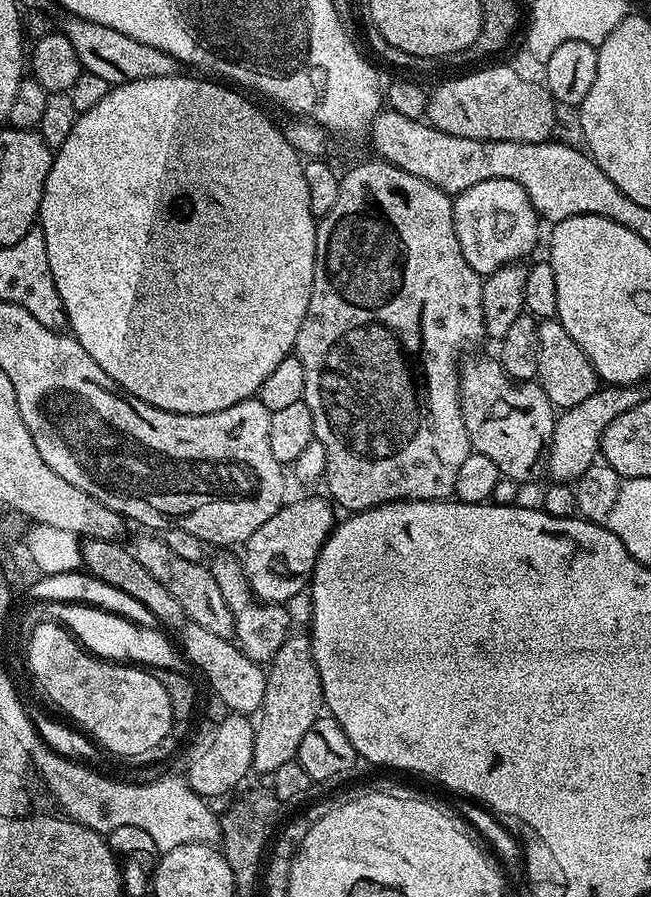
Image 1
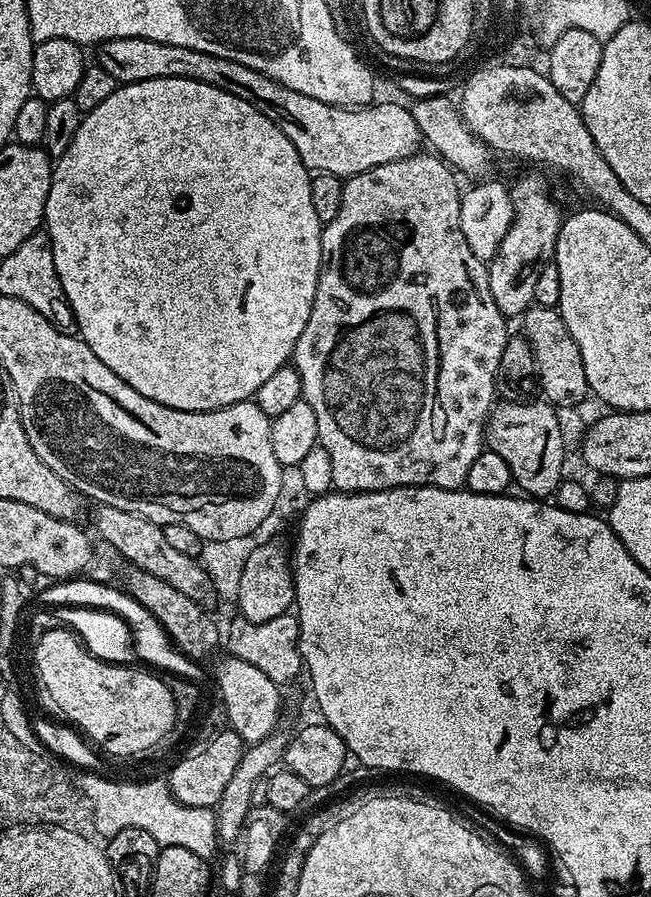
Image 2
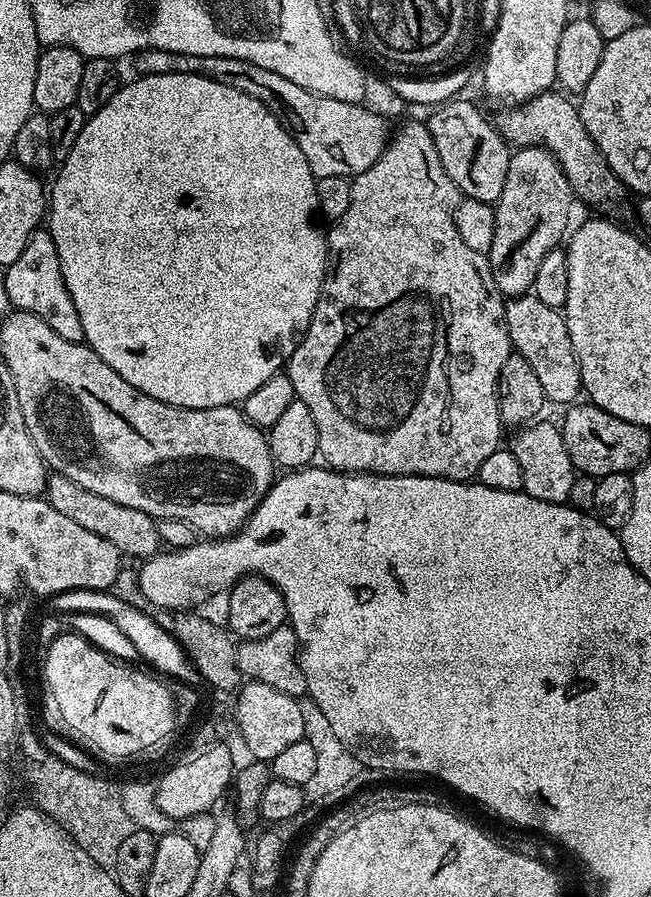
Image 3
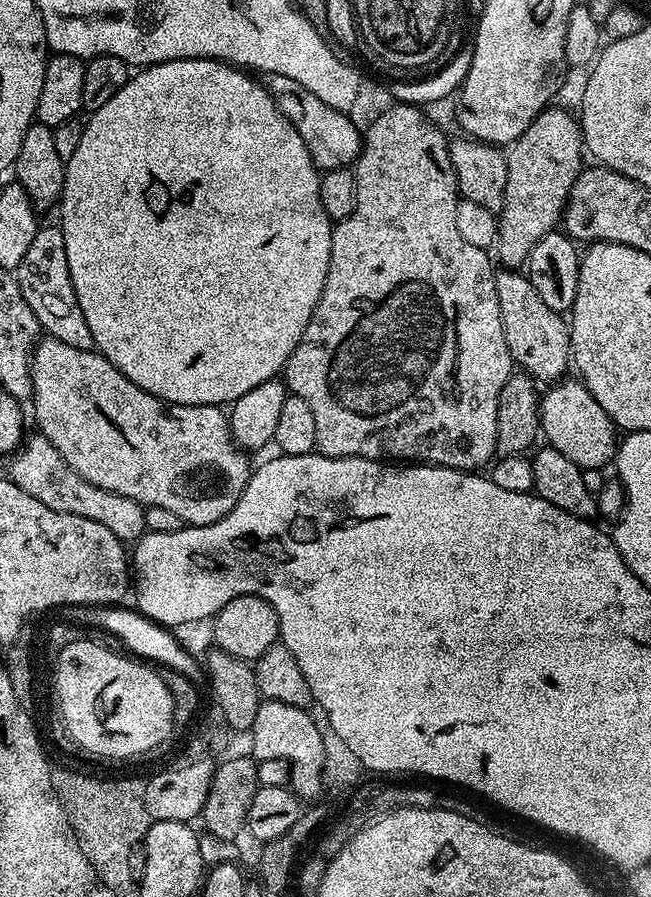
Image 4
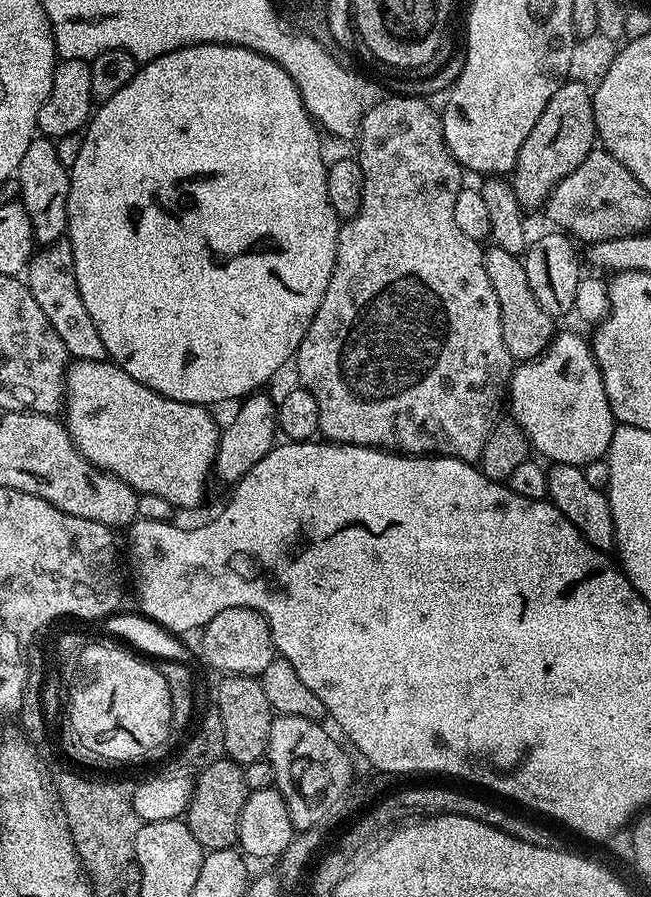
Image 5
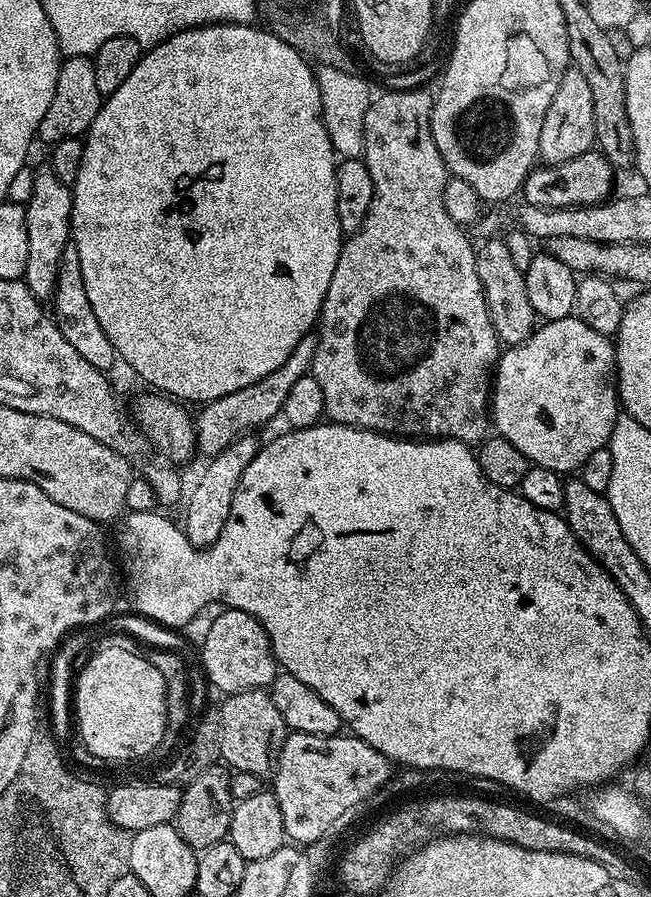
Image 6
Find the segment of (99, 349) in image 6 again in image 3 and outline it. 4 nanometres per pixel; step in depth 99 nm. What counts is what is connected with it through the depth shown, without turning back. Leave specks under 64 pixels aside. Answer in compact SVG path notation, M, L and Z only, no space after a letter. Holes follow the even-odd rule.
M37 230L28 239L28 245L26 250L22 250L22 255L3 269L2 278L6 282L8 303L13 309L42 318L42 322L46 322L46 326L50 326L54 334L66 338L66 342L84 343L82 318L78 318L78 310L74 310L74 298L70 298L70 290L66 290L58 250L54 246L51 232Z

